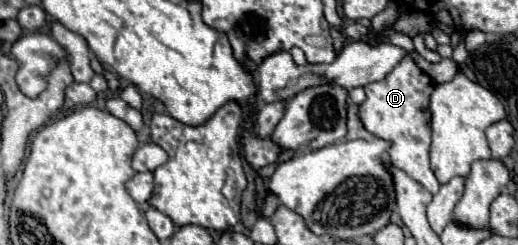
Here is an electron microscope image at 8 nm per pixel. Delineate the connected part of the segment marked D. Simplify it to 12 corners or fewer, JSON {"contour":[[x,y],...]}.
{"contour":[[404,55],[364,87],[366,131],[430,193],[428,95],[434,79]]}

